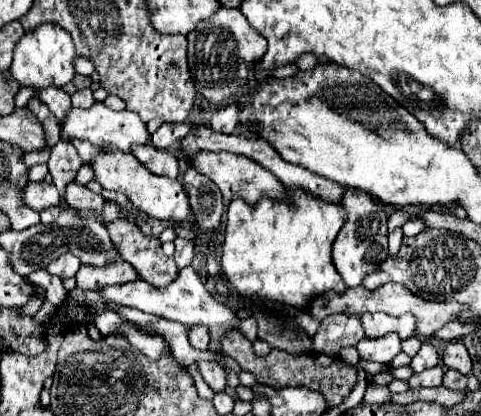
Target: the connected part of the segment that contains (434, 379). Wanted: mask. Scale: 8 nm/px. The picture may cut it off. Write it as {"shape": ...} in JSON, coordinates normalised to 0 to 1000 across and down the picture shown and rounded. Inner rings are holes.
{"shape":[[[906,877],[906,882],[890,887],[890,892],[861,897],[848,911],[848,930],[852,935],[869,935],[869,930],[911,930],[911,925],[919,925],[919,901],[923,901],[923,887],[915,877]]]}

